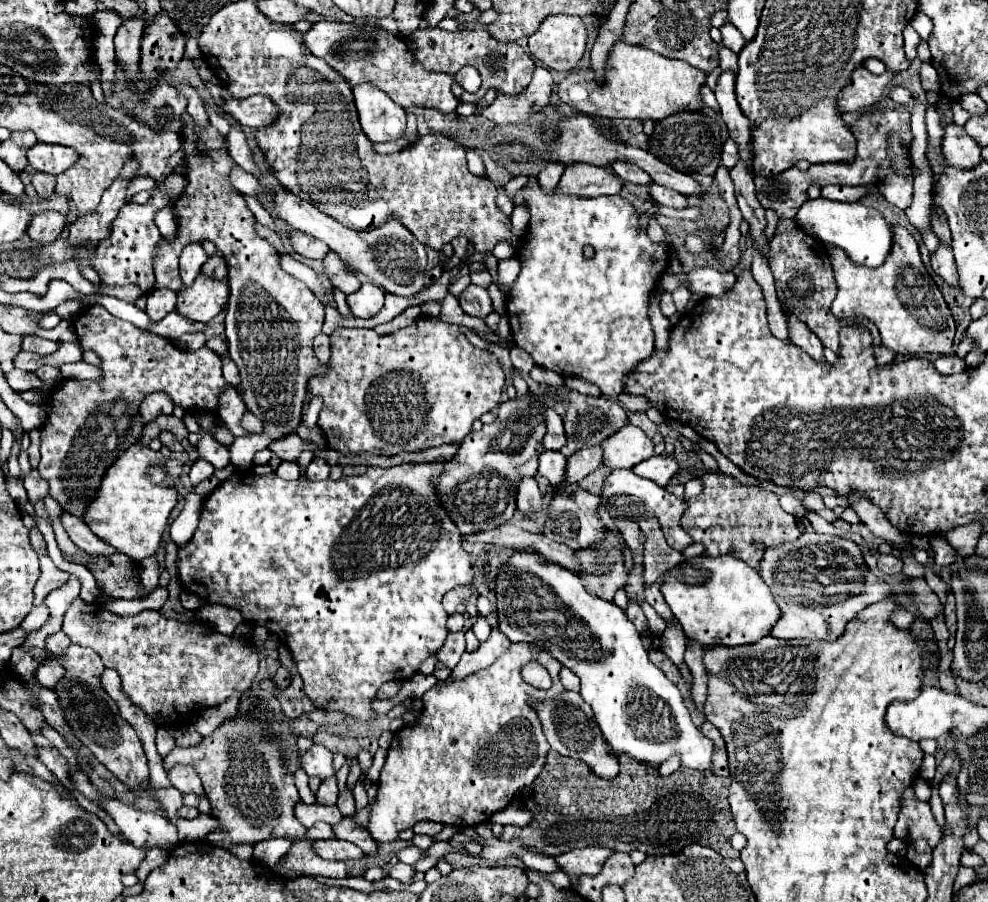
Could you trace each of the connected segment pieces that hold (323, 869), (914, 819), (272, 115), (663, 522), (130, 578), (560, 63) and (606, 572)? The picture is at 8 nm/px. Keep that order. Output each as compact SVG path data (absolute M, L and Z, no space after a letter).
M298 840L288 854L284 856L282 868L278 868L280 874L286 874L288 870L298 870L302 876L324 876L324 878L346 878L346 864L344 862L332 862L322 860L312 850L310 840Z
M906 788L900 798L900 814L898 822L894 826L894 838L910 844L914 840L926 840L930 848L936 848L936 844L942 838L942 828L934 820L934 814L930 810L930 802L920 802L914 796L914 788Z
M254 94L254 96L242 98L242 100L230 98L222 104L222 110L226 114L230 114L236 122L240 122L242 126L248 126L248 128L268 126L280 114L276 110L276 104L262 94Z
M614 470L608 474L604 488L602 488L602 498L608 498L606 510L610 512L612 518L628 518L628 520L644 520L644 518L658 518L662 532L666 536L666 542L682 552L684 548L688 548L692 544L692 536L688 536L688 532L684 532L684 528L680 526L680 518L686 512L686 500L684 498L676 498L674 494L670 494L666 488L658 486L652 480L640 478L636 476L632 470Z
M126 554L116 556L90 556L88 570L94 574L98 588L112 598L132 600L138 598L140 564Z
M554 14L528 36L528 48L550 70L568 72L580 66L586 48L586 28L578 16Z
M608 528L606 532L608 536L604 536L600 544L594 544L594 548L584 552L576 552L576 558L580 560L578 574L584 588L596 598L614 602L616 590L626 586L628 572L624 566L620 538Z

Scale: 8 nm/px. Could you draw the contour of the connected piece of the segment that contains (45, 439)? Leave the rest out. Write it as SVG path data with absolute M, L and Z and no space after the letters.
M88 306L84 308L72 322L78 340L84 348L96 352L102 360L102 372L104 378L100 382L90 382L90 380L64 380L58 384L58 388L50 396L50 416L48 422L42 426L42 460L38 466L38 472L44 480L50 484L50 496L60 502L60 506L82 518L86 506L94 500L96 488L102 482L104 472L108 466L114 464L114 460L128 450L132 444L136 444L142 436L142 418L138 414L138 406L144 400L144 396L152 392L164 392L170 396L170 400L180 406L182 410L212 410L216 412L220 406L220 396L226 388L226 380L222 376L222 360L210 350L210 348L200 348L198 352L184 352L178 350L170 340L144 332L136 328L130 322L122 322L120 318L114 318L106 308L102 306Z

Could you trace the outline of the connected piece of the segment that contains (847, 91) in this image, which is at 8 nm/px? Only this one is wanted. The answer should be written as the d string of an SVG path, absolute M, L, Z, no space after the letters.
M858 66L848 78L842 94L836 100L840 112L856 112L872 106L882 98L882 92L888 88L894 72L884 72L882 76L870 74L864 66Z

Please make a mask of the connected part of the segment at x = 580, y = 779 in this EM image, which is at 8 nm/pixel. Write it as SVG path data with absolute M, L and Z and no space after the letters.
M550 750L548 760L544 764L544 772L524 788L522 804L532 812L532 822L524 828L504 826L500 840L518 838L526 848L536 848L536 852L544 852L546 856L560 856L572 848L586 848L588 844L604 844L604 848L612 848L614 852L632 852L642 850L650 856L662 854L678 854L692 842L714 848L718 854L726 858L738 858L740 852L730 846L730 836L736 832L736 824L728 806L728 788L730 778L720 778L712 772L700 772L690 768L678 768L674 774L662 778L658 768L650 764L640 764L638 760L628 760L628 756L618 756L620 772L614 780L604 780L584 770L584 762L560 756Z

